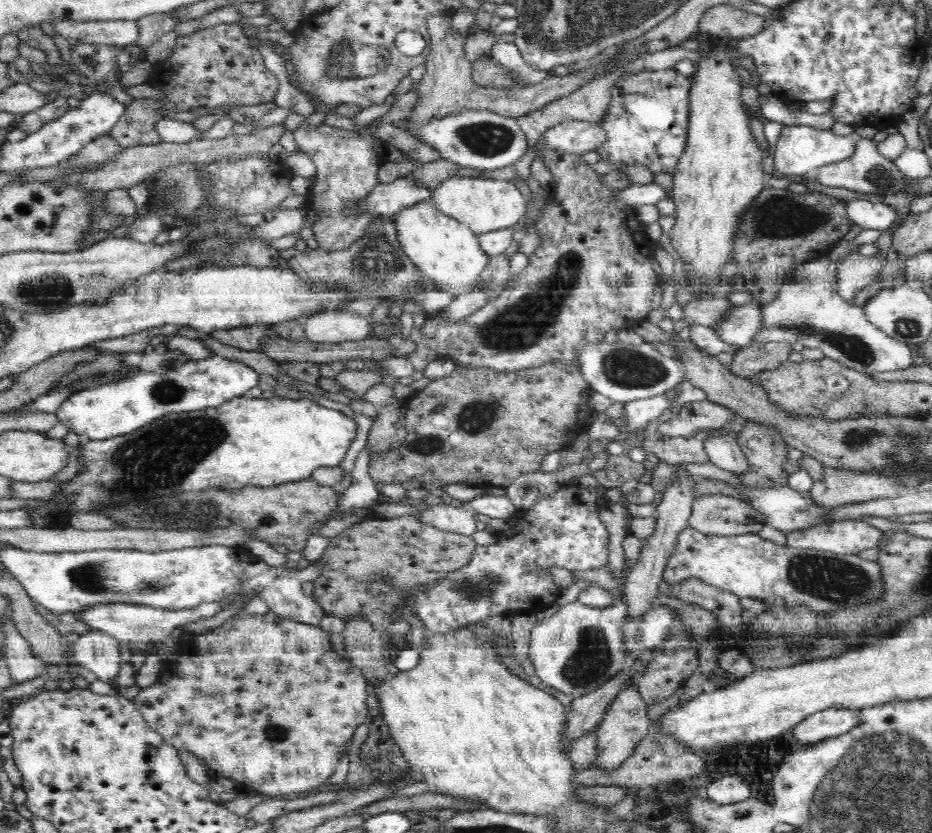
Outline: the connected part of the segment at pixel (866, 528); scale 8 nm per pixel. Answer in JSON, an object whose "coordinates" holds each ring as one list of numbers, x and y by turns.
{"coordinates":[[861,519,820,523,807,529,785,532,787,544,792,547,814,547,838,554,858,554,875,547,883,537,882,531]]}

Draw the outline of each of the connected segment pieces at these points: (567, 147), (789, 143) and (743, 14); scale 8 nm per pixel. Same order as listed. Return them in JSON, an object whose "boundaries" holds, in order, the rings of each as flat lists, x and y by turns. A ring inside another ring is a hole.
{"boundaries":[[[566,120,556,125,542,134,542,139,560,153,584,154,606,142,606,132,598,123]],[[782,126,774,150,774,171,781,176,803,176,810,170,818,169,828,163,848,158,861,137,836,136,831,129,816,130,810,126]],[[729,4,708,8,699,22,699,32,708,38,748,38,766,29,770,19]]]}

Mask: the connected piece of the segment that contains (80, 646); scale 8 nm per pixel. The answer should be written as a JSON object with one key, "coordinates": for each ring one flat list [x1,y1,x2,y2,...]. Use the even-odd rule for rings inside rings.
{"coordinates":[[90,630,73,643,75,656,66,659,64,663,84,665,102,682,110,684,116,680,122,664,119,641,102,631]]}

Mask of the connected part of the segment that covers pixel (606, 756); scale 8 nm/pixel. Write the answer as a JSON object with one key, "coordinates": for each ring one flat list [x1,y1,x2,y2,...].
{"coordinates":[[632,683,629,687,621,690,611,702,609,709,599,724,597,735,597,757,592,767,604,772,612,772,624,760,628,760,634,752,635,746,646,734,651,731,650,719,648,719,648,705,638,693,637,685]]}

